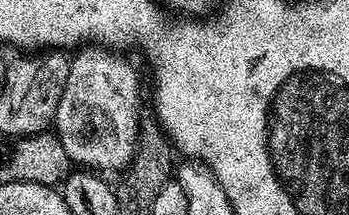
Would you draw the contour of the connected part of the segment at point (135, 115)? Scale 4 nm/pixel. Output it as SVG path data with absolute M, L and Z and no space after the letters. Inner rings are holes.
M87 43L70 57L68 81L52 129L75 166L90 171L122 171L134 157L140 116L138 73L122 57L121 52L98 43Z

